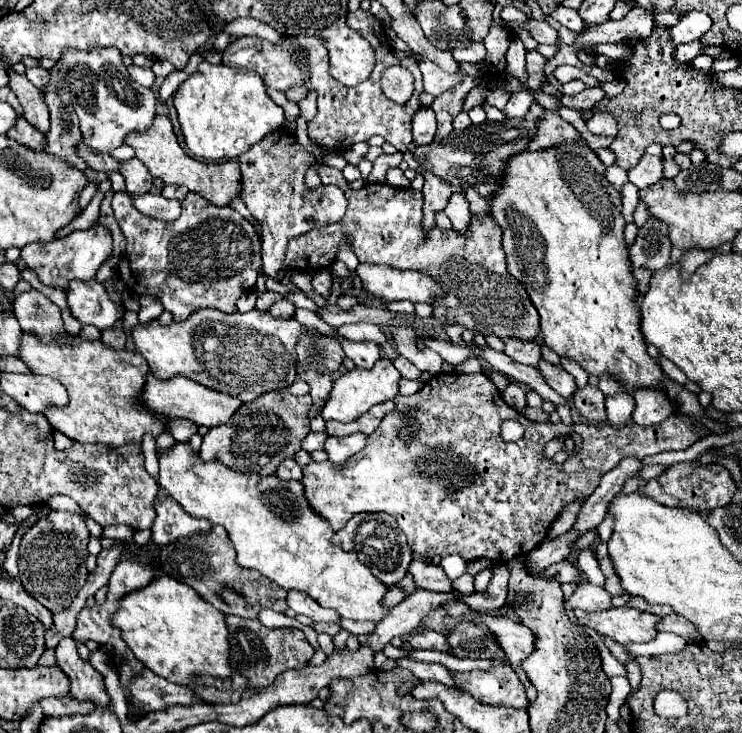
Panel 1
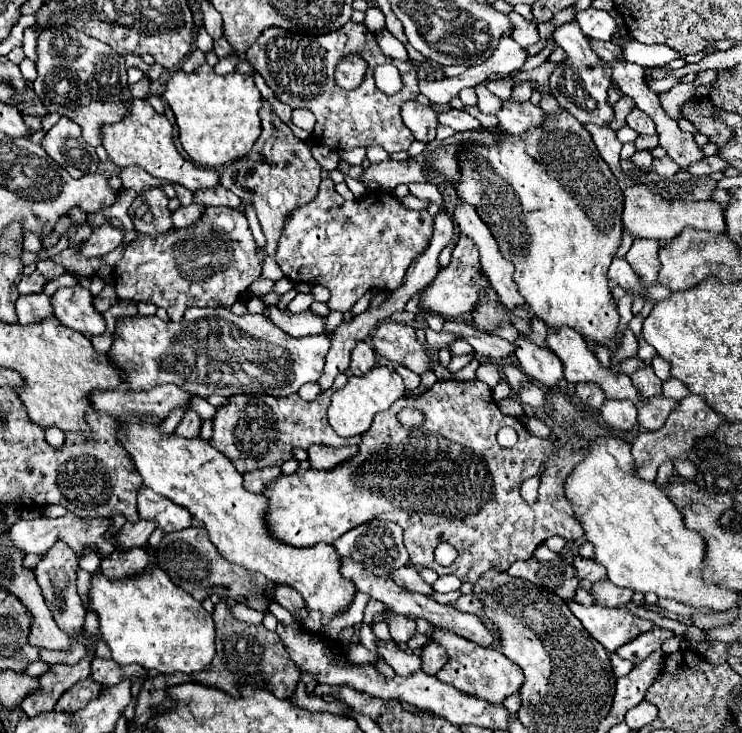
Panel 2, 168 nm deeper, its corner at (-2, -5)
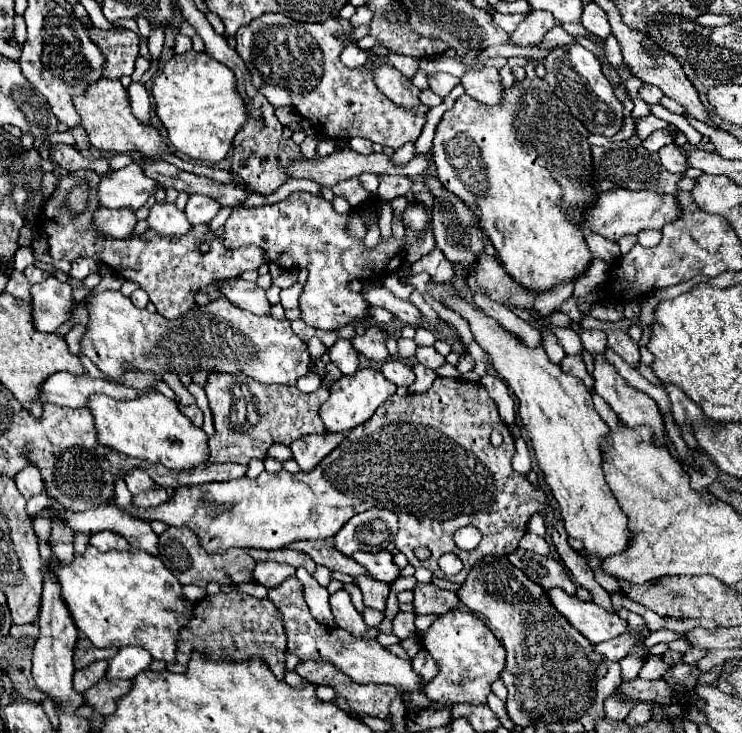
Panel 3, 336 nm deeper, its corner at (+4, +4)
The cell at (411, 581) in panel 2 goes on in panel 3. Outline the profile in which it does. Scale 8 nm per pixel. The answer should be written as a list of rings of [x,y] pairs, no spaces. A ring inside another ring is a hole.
[[[380,550],[376,554],[356,552],[352,558],[356,558],[356,562],[360,562],[374,580],[392,584],[400,576],[400,568],[394,564],[394,556],[388,550]]]

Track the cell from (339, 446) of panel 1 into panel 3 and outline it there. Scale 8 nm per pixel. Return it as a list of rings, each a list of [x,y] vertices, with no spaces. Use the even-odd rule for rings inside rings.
[[[308,434],[304,438],[298,438],[292,442],[292,454],[302,470],[312,470],[328,452],[332,452],[340,442],[344,440],[344,434]]]

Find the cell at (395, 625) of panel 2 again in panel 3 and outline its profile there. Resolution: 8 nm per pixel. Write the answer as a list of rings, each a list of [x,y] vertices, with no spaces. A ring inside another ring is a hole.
[[[358,576],[356,582],[358,582],[358,586],[364,594],[364,604],[372,610],[384,612],[386,610],[386,600],[388,600],[388,594],[390,594],[390,584],[376,582],[368,576]]]

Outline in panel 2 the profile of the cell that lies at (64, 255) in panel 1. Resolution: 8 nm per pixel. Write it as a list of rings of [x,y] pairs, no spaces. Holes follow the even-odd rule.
[[[108,219],[100,225],[100,227],[94,227],[90,239],[86,243],[82,243],[82,253],[86,257],[98,257],[98,255],[106,255],[110,251],[114,251],[120,243],[124,241],[124,233],[122,229],[114,227]]]

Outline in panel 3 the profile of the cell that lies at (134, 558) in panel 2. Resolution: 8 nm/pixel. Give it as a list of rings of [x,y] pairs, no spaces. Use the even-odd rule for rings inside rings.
[[[108,530],[94,534],[94,536],[90,538],[90,544],[92,544],[94,548],[102,550],[102,552],[106,552],[106,550],[132,550],[132,546],[128,546],[128,542],[126,542],[124,538],[120,538],[120,536],[114,534],[114,532],[108,532]]]

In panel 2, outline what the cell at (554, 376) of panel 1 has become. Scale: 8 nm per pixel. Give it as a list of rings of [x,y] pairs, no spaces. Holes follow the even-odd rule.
[[[518,335],[514,341],[514,355],[522,365],[522,371],[538,385],[556,387],[564,379],[560,359],[546,347],[538,347],[528,337]]]

